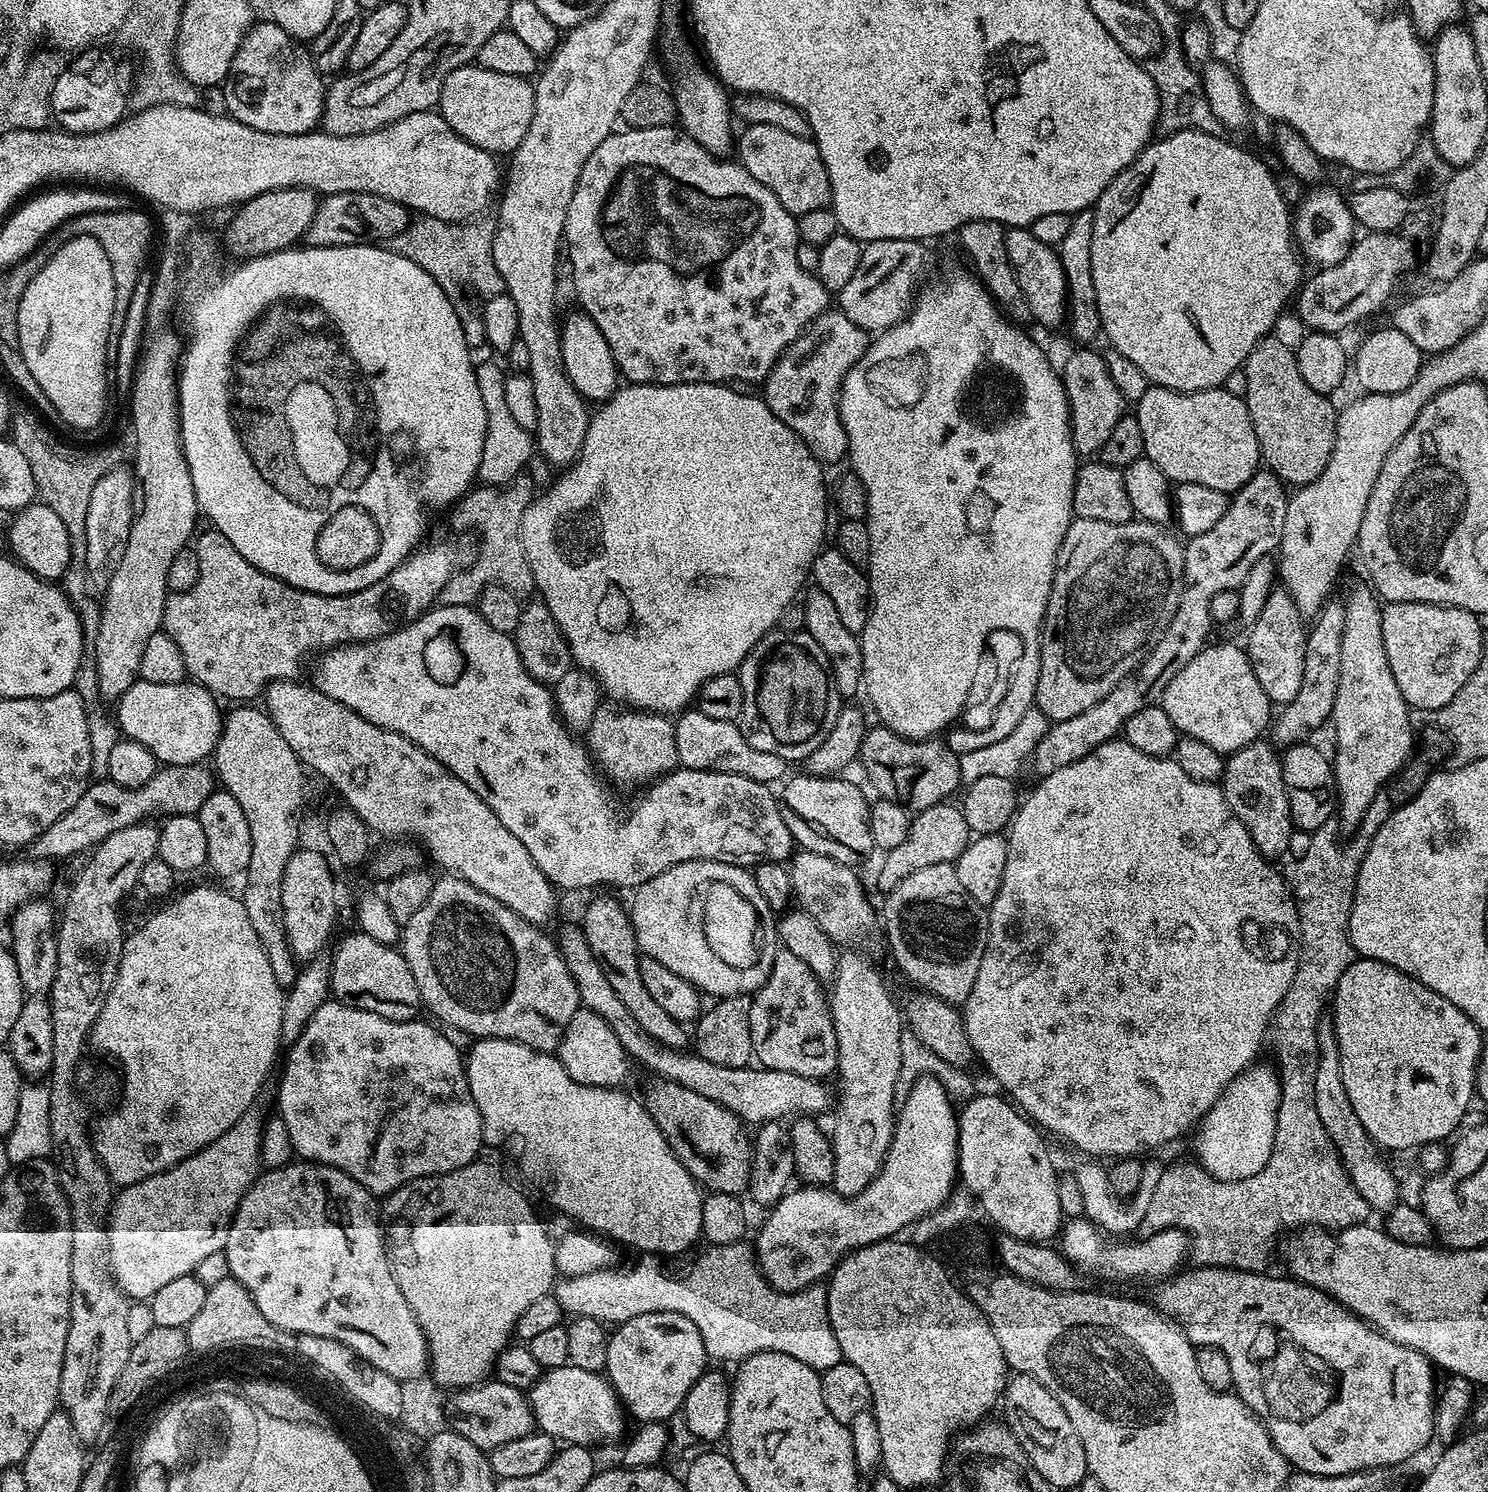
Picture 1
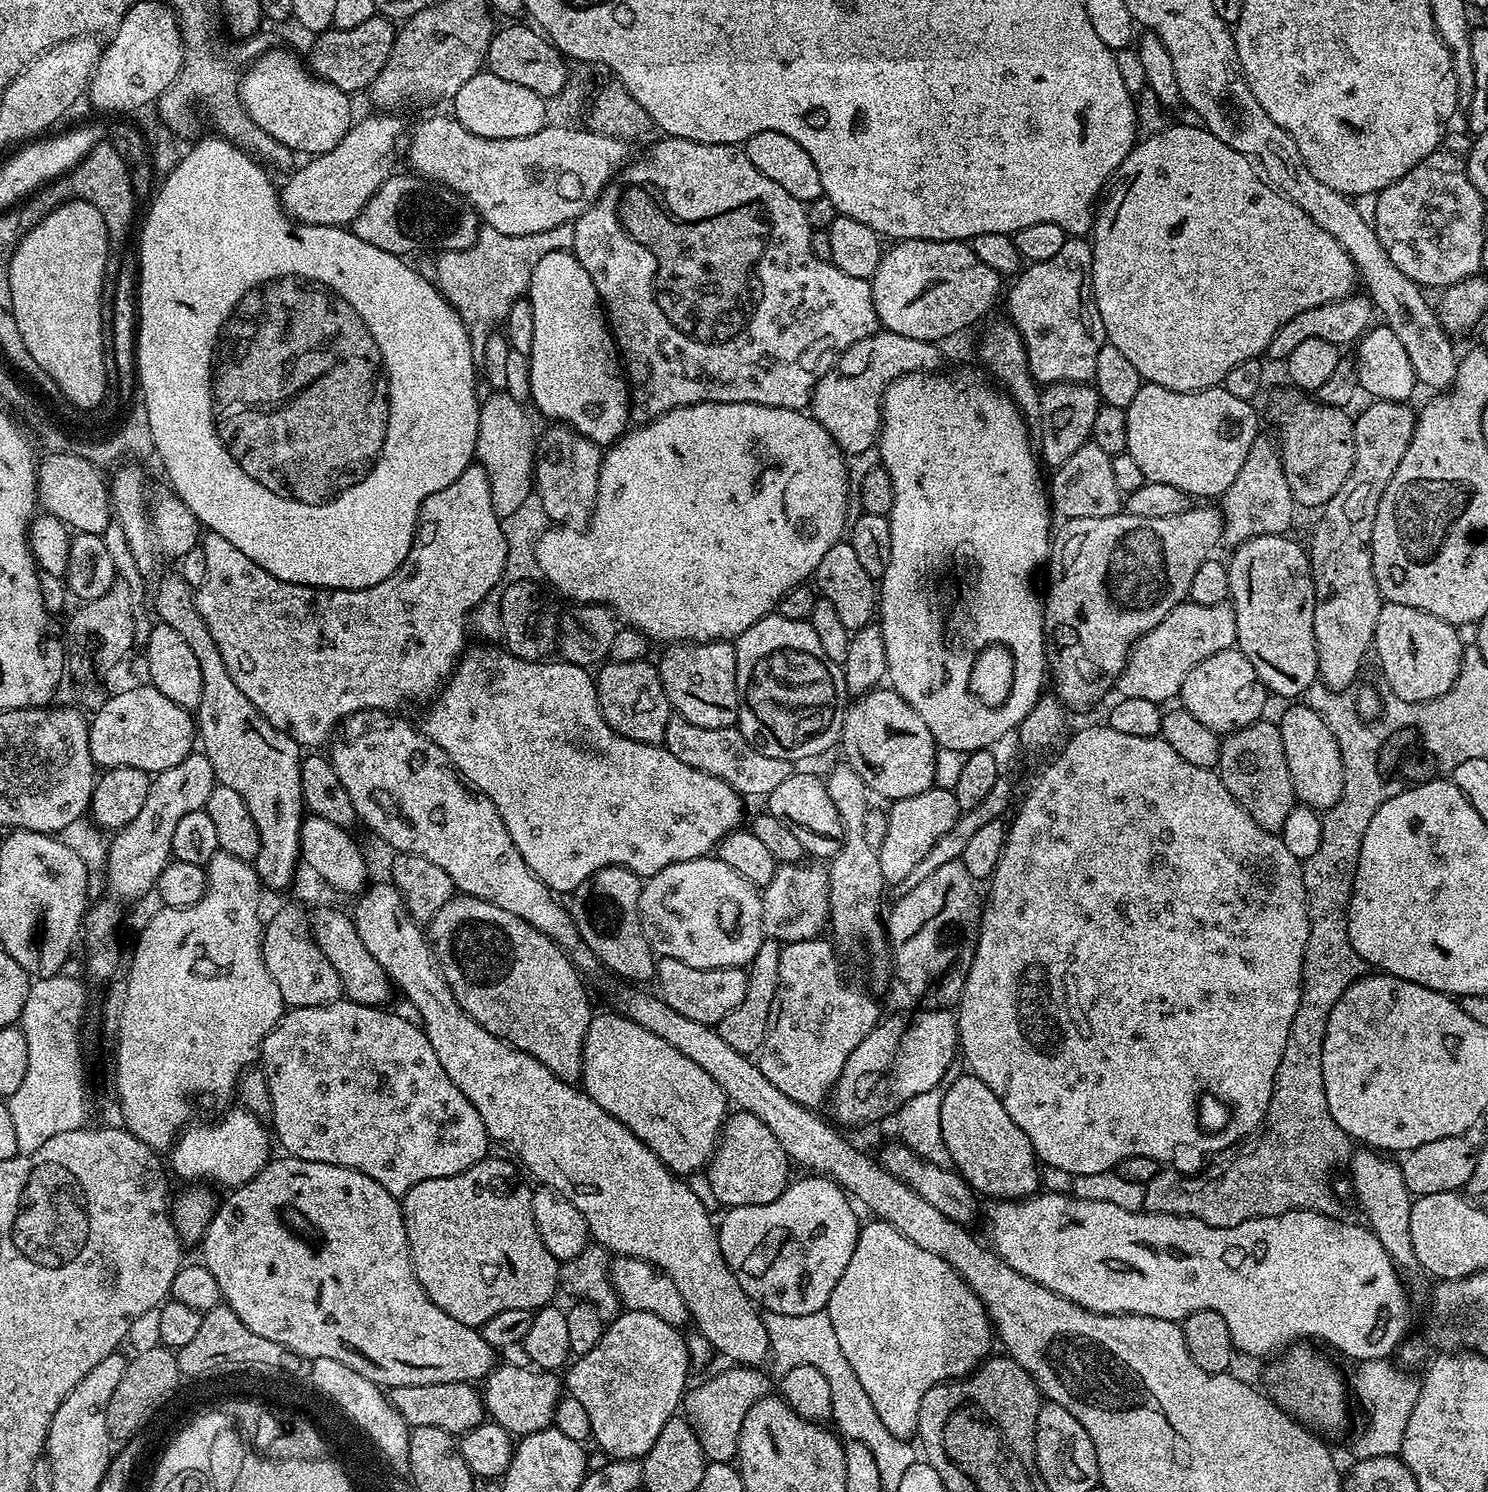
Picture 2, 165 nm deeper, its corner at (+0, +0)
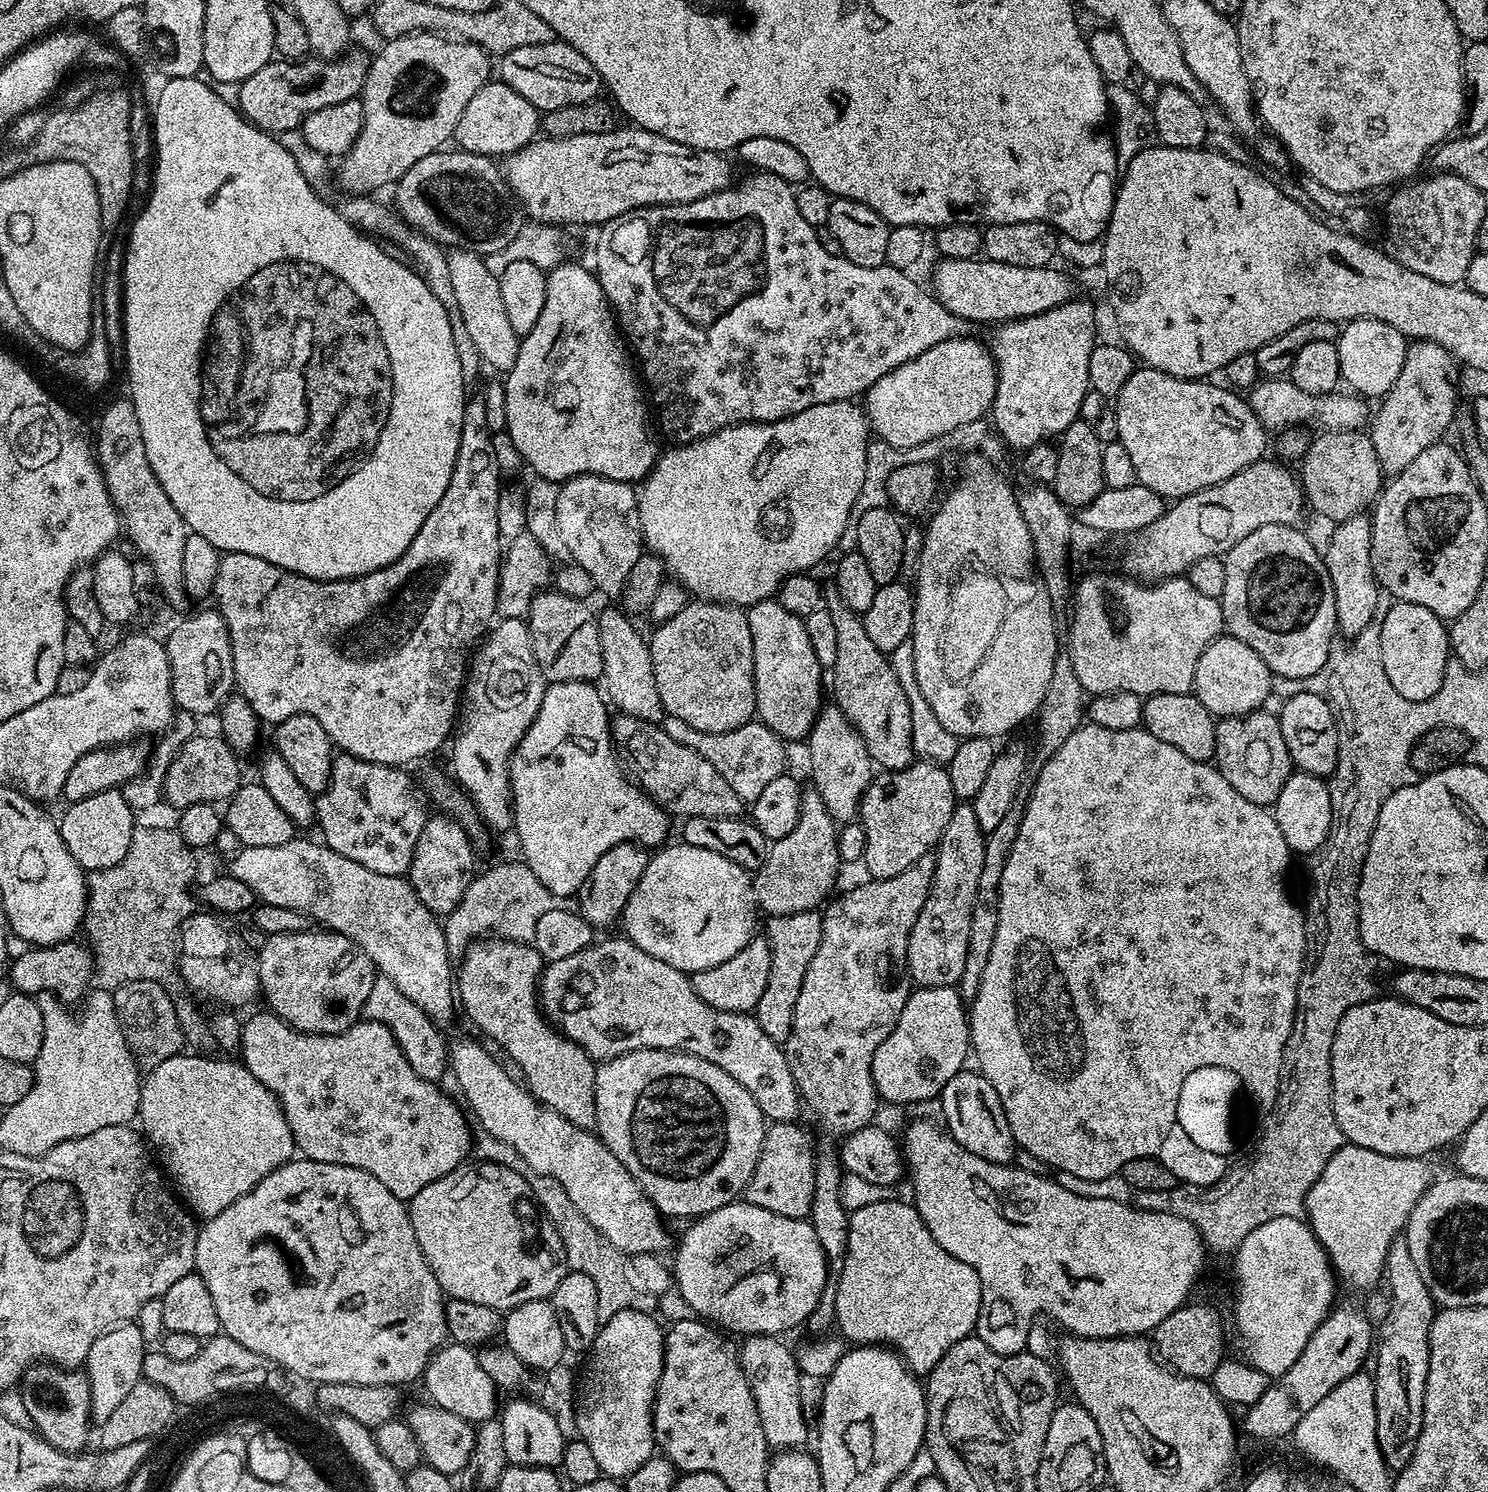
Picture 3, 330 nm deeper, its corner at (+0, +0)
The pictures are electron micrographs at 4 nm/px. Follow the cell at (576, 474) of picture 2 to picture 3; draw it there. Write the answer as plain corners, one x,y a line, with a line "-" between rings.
575,476
569,480
563,481
559,485
560,493
556,496
556,532
560,535
560,540
564,543
564,548
569,552
571,563
582,566
582,570
586,570
586,574
590,574
593,585
597,589
600,588
608,596
619,597
624,591
624,586
630,578
630,572
634,570
634,562
638,562
638,558
642,555
642,537
640,534
640,519
636,515
636,502
638,499
638,492
631,484
623,484
617,480
610,478
602,478
601,476

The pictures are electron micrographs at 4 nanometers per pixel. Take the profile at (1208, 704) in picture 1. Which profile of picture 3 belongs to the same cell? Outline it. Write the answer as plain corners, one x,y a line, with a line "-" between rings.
1227,634
1220,635
1198,658
1198,666
1192,683
1194,694
1217,718
1225,716
1245,716
1265,707
1264,699
1269,699
1272,691
1272,671
1238,638

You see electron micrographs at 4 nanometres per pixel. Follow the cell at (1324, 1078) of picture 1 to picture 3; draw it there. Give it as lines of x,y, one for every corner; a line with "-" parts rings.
1397,1238
1390,1246
1384,1263
1383,1279
1388,1280
1388,1313
1384,1316
1384,1325
1379,1325
1378,1339
1374,1344
1374,1360
1376,1356
1376,1372
1372,1376
1374,1386
1374,1410
1376,1411
1376,1437
1378,1450
1382,1450
1382,1458
1393,1473
1401,1472
1410,1462
1414,1454
1414,1446
1418,1446
1418,1434
1422,1434
1422,1414
1424,1413
1424,1395
1426,1394
1426,1378
1430,1366
1430,1326
1436,1319
1438,1305
1432,1299
1430,1290
1426,1290
1426,1282
1422,1274
1418,1274
1418,1266
1414,1266
1414,1258
1410,1258
1410,1246
1407,1239

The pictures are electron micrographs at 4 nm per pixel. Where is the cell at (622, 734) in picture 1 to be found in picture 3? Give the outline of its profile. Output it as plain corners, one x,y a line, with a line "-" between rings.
619,607
606,608
600,610
597,615
597,624
599,626
599,641
602,642
602,664
601,681
604,687
605,695
609,703
619,713
623,715
642,718
652,723
659,723
664,716
661,706
661,698
658,694
657,684
654,682
653,662
649,654
649,643
644,640
637,628
632,624
633,620
623,609

